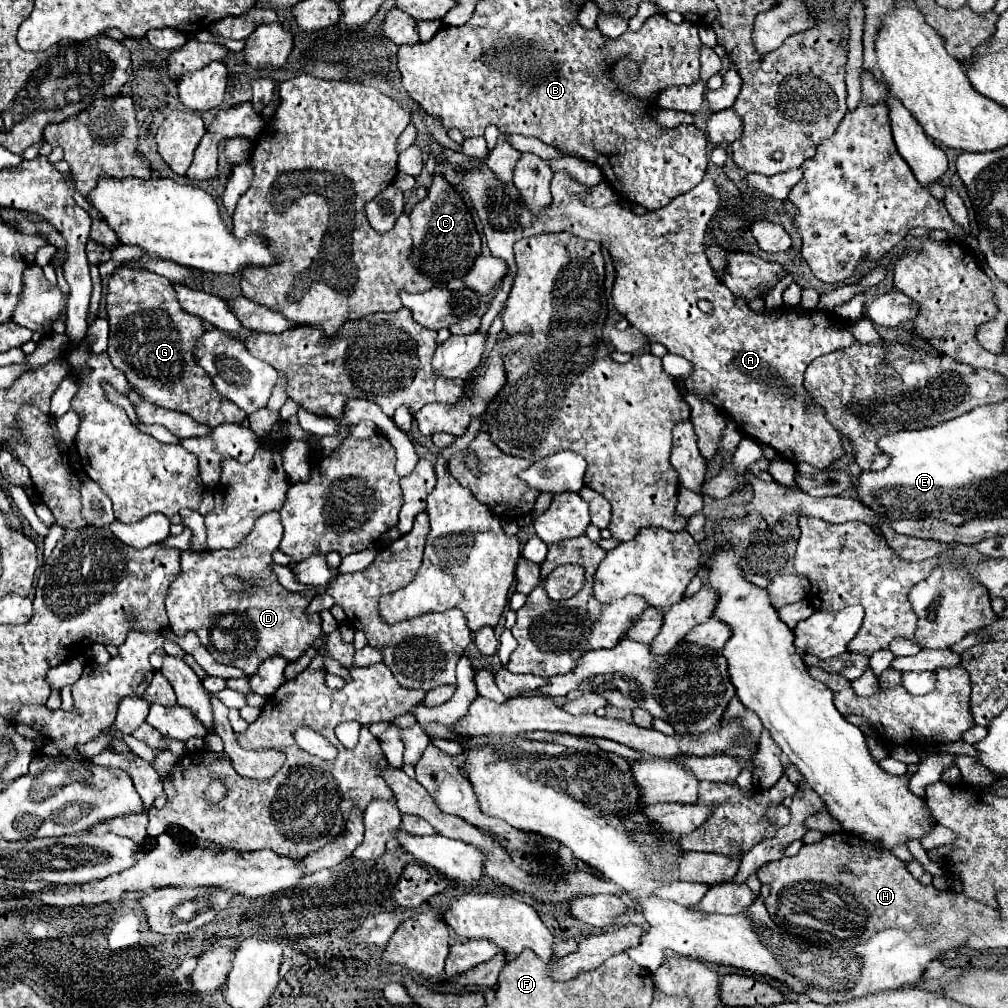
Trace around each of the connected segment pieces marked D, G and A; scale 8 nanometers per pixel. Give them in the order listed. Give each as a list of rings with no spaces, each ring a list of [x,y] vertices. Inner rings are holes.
[[[268,512],[256,520],[250,534],[232,550],[182,552],[182,572],[172,582],[166,596],[166,612],[172,632],[179,637],[190,630],[196,632],[200,642],[218,662],[236,666],[248,676],[252,676],[266,658],[284,656],[290,662],[300,658],[314,638],[318,638],[322,620],[320,614],[306,612],[310,606],[308,596],[288,592],[270,570],[272,552],[278,550],[280,536],[280,514]],[[242,570],[252,570],[260,580],[262,586],[256,594],[232,594],[222,586],[220,580],[224,574],[242,576]]]
[[[122,266],[110,276],[107,288],[108,354],[112,364],[126,374],[144,400],[168,410],[184,412],[212,428],[224,422],[240,424],[246,418],[236,404],[224,400],[224,396],[212,388],[212,378],[194,364],[192,352],[198,336],[204,334],[204,324],[198,316],[180,308],[168,278],[144,268]]]
[[[482,156],[482,158],[484,158],[484,160],[480,162],[478,168],[470,168],[470,170],[460,172],[460,176],[458,176],[458,186],[462,186],[462,190],[468,194],[468,198],[472,200],[474,210],[478,212],[478,216],[480,216],[480,220],[482,220],[484,234],[486,234],[488,248],[490,248],[492,256],[498,256],[498,258],[504,258],[504,260],[508,260],[508,262],[514,262],[514,252],[512,252],[514,242],[518,242],[520,238],[526,238],[526,236],[548,234],[548,232],[562,232],[562,230],[568,230],[568,232],[572,232],[574,236],[580,236],[580,238],[586,238],[586,240],[602,242],[602,246],[612,254],[612,260],[614,260],[614,266],[616,266],[616,282],[614,282],[614,290],[612,290],[614,308],[630,322],[630,326],[638,328],[638,330],[648,338],[648,342],[660,342],[660,344],[664,344],[664,346],[668,348],[668,352],[678,354],[678,356],[682,356],[682,358],[686,358],[686,360],[692,362],[692,372],[684,378],[684,384],[686,384],[686,390],[688,390],[688,392],[700,394],[702,398],[706,398],[708,402],[712,402],[716,408],[720,408],[720,412],[724,412],[732,422],[736,422],[738,430],[744,432],[744,436],[748,436],[748,438],[752,438],[752,440],[756,440],[756,442],[762,442],[762,444],[772,446],[772,448],[780,454],[780,458],[784,458],[784,460],[788,460],[788,462],[792,462],[792,464],[808,462],[812,468],[826,470],[832,462],[836,462],[838,458],[842,458],[842,456],[846,454],[840,432],[836,432],[836,428],[832,428],[832,424],[828,424],[828,420],[824,418],[824,408],[820,408],[820,406],[816,404],[816,400],[812,400],[810,392],[804,388],[802,382],[804,382],[804,370],[806,370],[806,366],[808,366],[814,358],[818,358],[818,356],[822,356],[822,354],[828,354],[828,352],[834,352],[834,350],[840,350],[840,348],[848,348],[848,346],[852,346],[852,344],[856,342],[856,338],[854,338],[852,332],[848,330],[848,324],[844,324],[836,314],[830,314],[830,312],[820,312],[820,310],[796,310],[796,312],[794,312],[792,308],[786,310],[784,306],[782,306],[782,308],[776,308],[776,310],[766,310],[764,314],[762,314],[762,312],[754,312],[744,300],[736,298],[730,288],[726,288],[724,284],[720,284],[720,282],[716,280],[716,276],[714,276],[710,264],[708,264],[708,258],[704,256],[704,246],[702,246],[702,238],[704,238],[706,226],[708,226],[710,218],[712,218],[712,214],[718,210],[718,186],[714,184],[712,178],[706,176],[696,188],[692,188],[690,192],[686,192],[686,194],[674,198],[668,206],[664,206],[664,208],[660,208],[660,210],[646,212],[646,216],[636,216],[632,210],[622,208],[622,206],[616,204],[616,202],[606,204],[604,208],[592,208],[592,206],[584,204],[584,200],[580,200],[580,196],[584,196],[584,192],[588,192],[590,186],[580,184],[580,182],[574,180],[568,172],[560,170],[560,172],[554,172],[554,180],[551,180],[550,183],[552,204],[550,204],[548,208],[544,208],[544,212],[532,212],[532,210],[524,204],[524,200],[520,200],[520,198],[516,198],[516,200],[512,200],[512,202],[502,202],[502,200],[504,200],[504,194],[500,194],[500,196],[498,196],[498,202],[492,202],[492,188],[498,184],[498,180],[496,180],[496,176],[492,176],[492,170],[490,170],[488,164],[486,164],[486,156]],[[698,298],[708,298],[708,300],[712,302],[712,306],[714,306],[714,308],[712,308],[712,314],[704,314],[704,312],[696,306],[696,304],[698,304]]]

